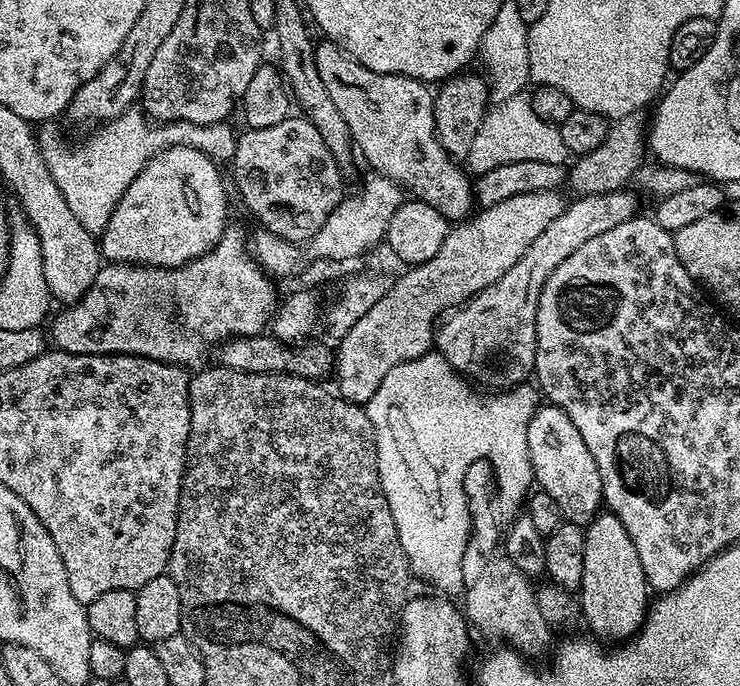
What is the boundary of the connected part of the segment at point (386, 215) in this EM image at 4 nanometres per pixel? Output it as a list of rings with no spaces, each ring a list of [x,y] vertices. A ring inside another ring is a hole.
[[[368,174],[360,184],[360,192],[345,195],[340,205],[326,218],[326,226],[314,234],[310,241],[312,256],[322,260],[345,262],[368,252],[376,243],[383,241],[388,235],[390,218],[394,210],[406,199],[405,189],[395,184],[390,178],[379,174]]]

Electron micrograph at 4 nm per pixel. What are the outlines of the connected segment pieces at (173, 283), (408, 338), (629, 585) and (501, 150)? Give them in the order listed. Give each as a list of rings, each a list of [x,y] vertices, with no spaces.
[[[225,227],[222,238],[215,244],[210,251],[202,254],[197,260],[186,262],[177,268],[149,268],[146,264],[117,264],[108,262],[100,267],[98,276],[94,280],[94,284],[90,286],[84,297],[77,301],[76,304],[70,304],[61,307],[60,313],[53,315],[50,320],[52,324],[52,336],[50,332],[50,340],[52,340],[57,349],[61,352],[69,352],[70,354],[86,354],[94,356],[97,354],[119,354],[122,356],[145,356],[151,360],[161,360],[164,364],[178,364],[181,366],[192,366],[195,360],[200,360],[208,352],[208,344],[220,346],[225,341],[238,336],[259,336],[269,327],[270,321],[278,307],[278,299],[276,300],[276,288],[273,277],[258,263],[255,255],[250,251],[250,240],[240,228]]]
[[[538,190],[534,193],[516,194],[496,205],[481,207],[467,220],[449,227],[446,242],[442,242],[438,254],[434,254],[430,262],[413,264],[405,271],[408,272],[405,276],[397,275],[389,292],[382,295],[382,298],[351,326],[350,332],[338,340],[340,349],[337,347],[334,352],[334,388],[340,397],[352,404],[367,405],[368,400],[374,396],[374,390],[378,390],[382,378],[386,378],[386,374],[390,374],[394,366],[433,351],[441,317],[449,310],[463,305],[465,300],[486,290],[486,286],[498,282],[498,278],[502,278],[502,274],[506,274],[506,270],[510,270],[510,266],[514,266],[514,262],[518,262],[518,258],[522,258],[522,254],[530,250],[530,242],[534,242],[534,238],[538,238],[538,234],[542,234],[542,230],[546,230],[546,226],[550,226],[550,222],[554,222],[554,218],[564,212],[566,200],[559,194],[556,190]]]
[[[601,510],[583,529],[582,582],[578,589],[580,614],[593,637],[624,642],[636,635],[650,607],[648,579],[626,526],[610,511]]]
[[[520,93],[499,101],[485,113],[482,126],[478,128],[478,133],[470,144],[466,166],[473,175],[479,176],[510,162],[540,160],[563,164],[568,157],[559,127],[539,118],[531,99],[525,93]]]

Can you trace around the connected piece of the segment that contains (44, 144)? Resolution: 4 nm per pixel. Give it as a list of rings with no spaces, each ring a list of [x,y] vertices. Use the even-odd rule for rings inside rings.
[[[129,110],[120,116],[113,116],[99,127],[97,132],[90,133],[81,144],[76,144],[73,148],[68,148],[67,142],[56,132],[40,132],[38,136],[41,154],[44,155],[54,182],[69,203],[74,217],[93,234],[103,232],[110,222],[110,214],[114,214],[114,206],[118,206],[130,182],[138,178],[141,170],[163,148],[168,148],[171,144],[185,144],[204,152],[217,162],[231,161],[236,149],[237,133],[231,132],[228,126],[205,126],[185,120],[160,122],[153,126],[149,117],[140,110]]]

